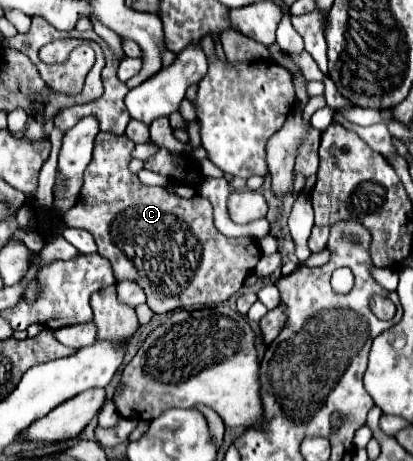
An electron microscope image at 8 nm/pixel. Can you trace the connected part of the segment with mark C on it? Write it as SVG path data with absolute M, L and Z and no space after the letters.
M99 132L95 138L93 160L85 170L85 184L81 188L75 208L71 208L63 220L71 228L83 228L93 234L99 254L113 266L117 280L135 280L147 294L147 304L155 314L165 314L177 308L189 308L195 304L221 304L237 294L247 274L253 272L261 258L261 250L251 238L227 238L215 230L213 206L203 196L181 198L167 192L163 186L145 186L137 174L129 170L131 152L135 142L127 134Z

